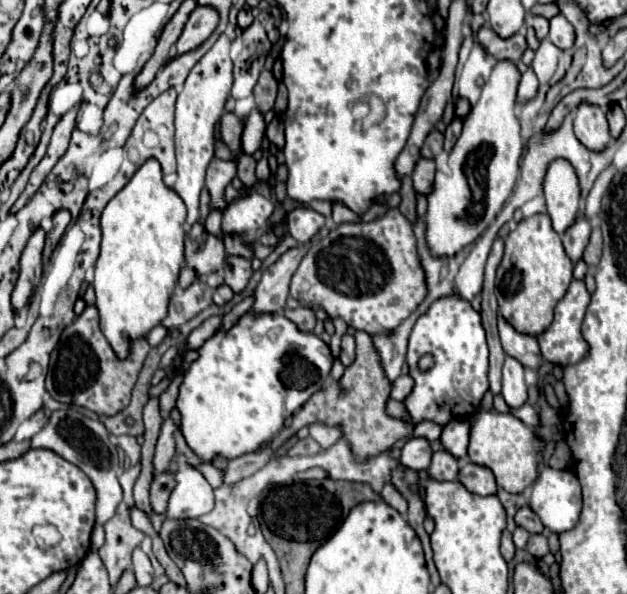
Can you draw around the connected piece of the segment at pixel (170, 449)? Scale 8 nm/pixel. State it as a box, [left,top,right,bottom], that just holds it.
[154,419,178,473]

